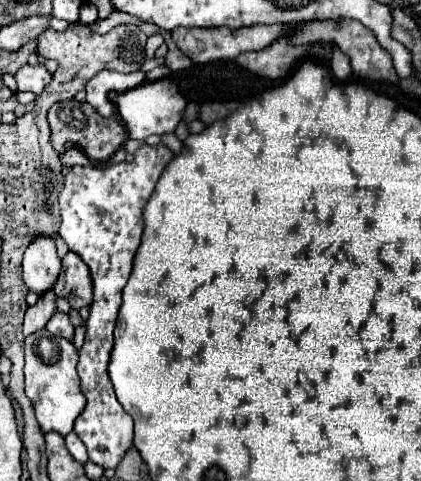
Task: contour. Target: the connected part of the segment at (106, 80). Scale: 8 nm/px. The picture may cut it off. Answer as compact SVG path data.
M101 70L97 72L85 86L85 100L101 114L101 116L113 116L115 106L111 102L111 92L125 92L133 86L139 86L145 82L143 72L131 72L131 74L119 74L113 70Z

